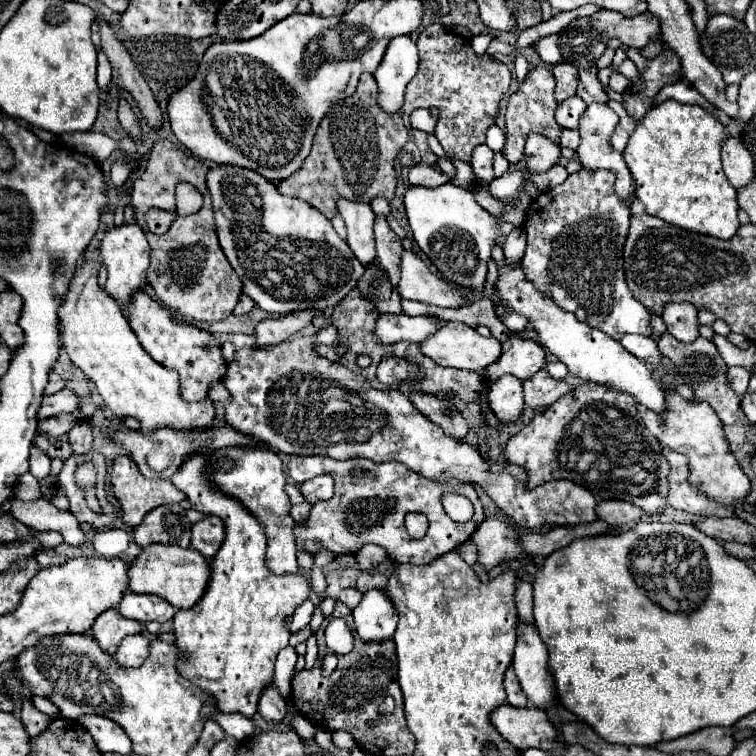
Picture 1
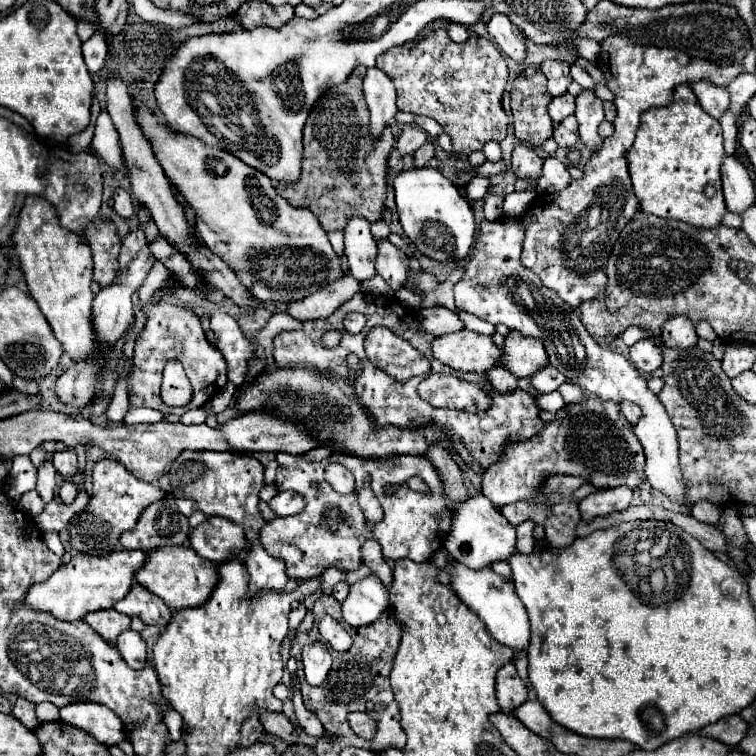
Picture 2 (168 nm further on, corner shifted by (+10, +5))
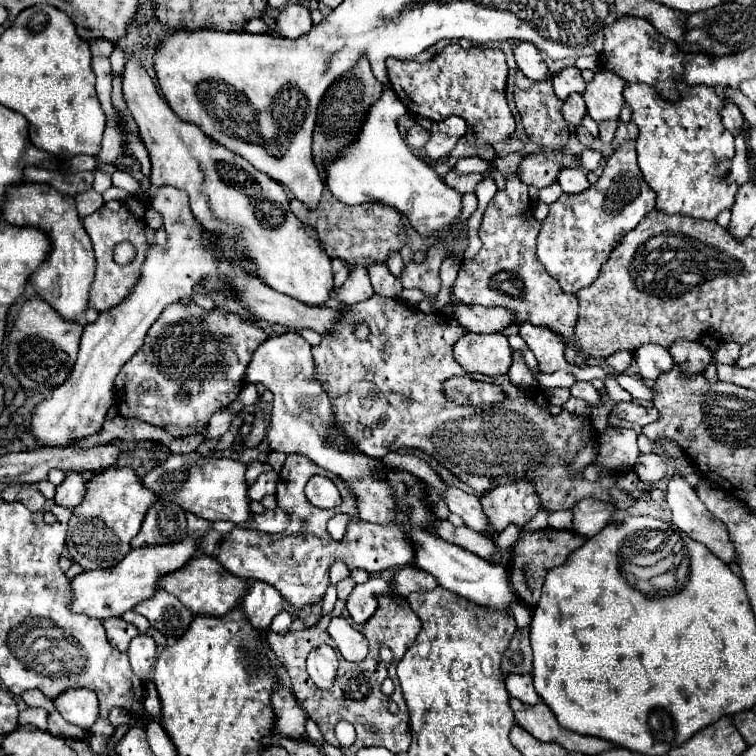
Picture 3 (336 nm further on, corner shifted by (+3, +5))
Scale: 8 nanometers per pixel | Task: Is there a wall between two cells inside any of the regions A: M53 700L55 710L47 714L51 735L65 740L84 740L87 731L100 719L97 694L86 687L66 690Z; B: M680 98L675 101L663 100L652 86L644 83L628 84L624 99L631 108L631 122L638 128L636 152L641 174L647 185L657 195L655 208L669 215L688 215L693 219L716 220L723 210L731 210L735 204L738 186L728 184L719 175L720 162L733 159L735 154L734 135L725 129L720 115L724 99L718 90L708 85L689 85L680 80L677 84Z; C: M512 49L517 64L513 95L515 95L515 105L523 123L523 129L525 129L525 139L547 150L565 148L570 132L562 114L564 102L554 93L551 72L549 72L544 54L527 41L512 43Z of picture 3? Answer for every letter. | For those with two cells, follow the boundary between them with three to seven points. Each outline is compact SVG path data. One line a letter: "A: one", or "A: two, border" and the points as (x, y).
A: two, border (55, 710), (69, 722), (88, 729)
B: one
C: two, border (517, 68), (532, 80), (551, 80)

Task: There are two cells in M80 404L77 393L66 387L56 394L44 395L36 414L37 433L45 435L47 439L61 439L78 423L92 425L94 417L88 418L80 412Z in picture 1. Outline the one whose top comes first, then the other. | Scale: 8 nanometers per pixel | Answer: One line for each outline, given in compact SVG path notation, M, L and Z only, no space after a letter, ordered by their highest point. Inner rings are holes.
M63 388L60 392L52 395L44 395L36 414L37 419L51 418L63 413L75 412L79 410L81 399L77 393L68 388Z
M80 410L63 413L51 418L38 419L37 433L43 434L47 439L61 439L66 437L78 423L92 425L94 417L85 416Z

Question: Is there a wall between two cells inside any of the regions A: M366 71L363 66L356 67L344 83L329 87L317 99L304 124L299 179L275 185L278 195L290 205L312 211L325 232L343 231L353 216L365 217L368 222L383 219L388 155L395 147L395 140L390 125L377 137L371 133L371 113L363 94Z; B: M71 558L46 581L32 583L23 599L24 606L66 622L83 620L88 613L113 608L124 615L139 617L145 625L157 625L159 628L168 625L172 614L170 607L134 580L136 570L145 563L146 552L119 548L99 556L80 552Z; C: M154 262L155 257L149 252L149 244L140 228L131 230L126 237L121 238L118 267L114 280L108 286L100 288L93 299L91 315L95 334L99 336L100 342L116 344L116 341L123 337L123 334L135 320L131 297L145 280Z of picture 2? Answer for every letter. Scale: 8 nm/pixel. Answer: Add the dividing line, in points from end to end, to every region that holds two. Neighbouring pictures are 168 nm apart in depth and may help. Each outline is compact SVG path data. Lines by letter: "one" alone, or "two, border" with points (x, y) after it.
A: one
B: two, border (134, 581), (128, 591), (113, 607)
C: one

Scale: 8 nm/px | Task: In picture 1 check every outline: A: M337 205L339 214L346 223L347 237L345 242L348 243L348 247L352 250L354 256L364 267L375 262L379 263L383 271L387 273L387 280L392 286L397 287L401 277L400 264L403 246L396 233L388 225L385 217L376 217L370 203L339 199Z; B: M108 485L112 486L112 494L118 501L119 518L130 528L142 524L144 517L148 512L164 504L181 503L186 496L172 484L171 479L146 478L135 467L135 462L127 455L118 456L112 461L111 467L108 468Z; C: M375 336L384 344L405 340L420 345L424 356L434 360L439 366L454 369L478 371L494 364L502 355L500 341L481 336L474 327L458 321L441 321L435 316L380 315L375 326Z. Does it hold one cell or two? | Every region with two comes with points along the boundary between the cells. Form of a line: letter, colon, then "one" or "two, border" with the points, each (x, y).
A: two, border (376, 217), (372, 227), (376, 261)
B: one
C: two, border (441, 321), (437, 330), (421, 345)

